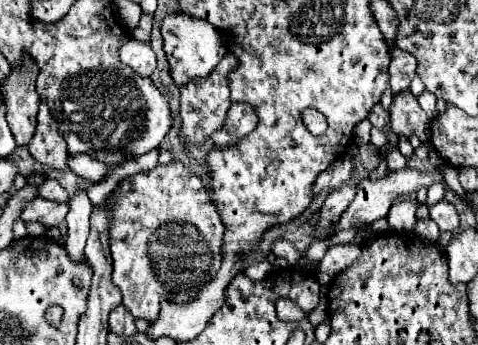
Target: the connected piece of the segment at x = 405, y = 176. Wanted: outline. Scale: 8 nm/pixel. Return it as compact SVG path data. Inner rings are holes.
M402 169L402 171L396 171L396 173L388 173L384 179L380 181L364 181L360 185L360 189L356 191L356 197L354 201L348 205L348 209L342 213L342 217L338 219L338 223L334 225L336 231L342 231L342 229L350 229L350 227L356 227L358 223L372 223L376 219L382 219L388 215L394 199L398 195L406 195L406 193L414 193L418 191L420 187L430 187L434 181L442 181L442 175L432 179L424 173L418 173L418 171L412 171L412 169Z

